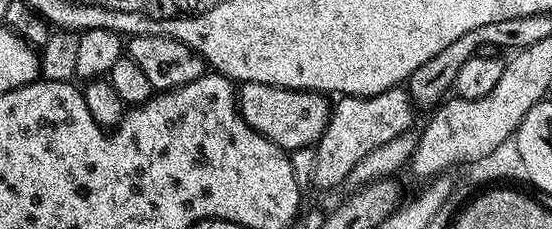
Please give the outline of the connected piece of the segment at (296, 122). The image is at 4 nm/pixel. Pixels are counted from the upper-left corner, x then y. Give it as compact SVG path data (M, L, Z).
M251 84L243 89L246 90L243 93L241 90L241 100L250 101L250 105L241 106L243 119L257 133L264 135L287 152L292 153L295 152L294 149L313 146L321 139L330 121L332 105L323 94L311 93L304 89L279 89L277 85Z

